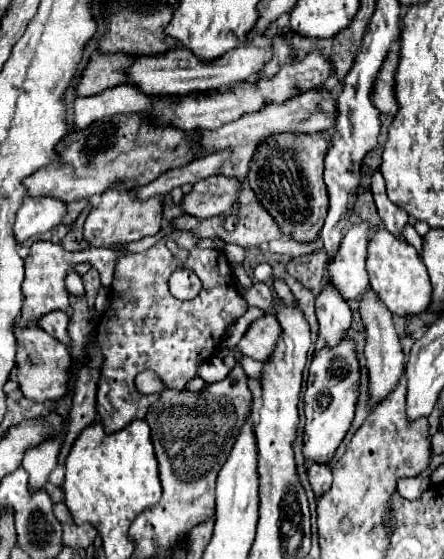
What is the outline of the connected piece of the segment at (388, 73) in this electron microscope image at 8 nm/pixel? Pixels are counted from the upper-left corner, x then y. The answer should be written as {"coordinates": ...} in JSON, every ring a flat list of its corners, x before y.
{"coordinates":[[399,40,393,42,393,48,389,50,385,64,377,74,377,80,373,82,373,106,387,116,395,116,399,108,393,94,393,74,395,74,397,62,399,62]]}

